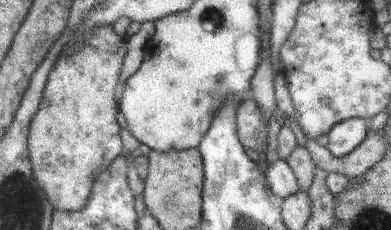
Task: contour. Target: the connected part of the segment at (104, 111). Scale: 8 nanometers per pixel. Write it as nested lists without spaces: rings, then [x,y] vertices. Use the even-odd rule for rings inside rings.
[[[99,26],[83,42],[79,42],[67,56],[58,58],[53,71],[49,74],[46,88],[38,112],[30,123],[29,146],[31,170],[35,180],[46,192],[51,208],[57,212],[75,212],[87,206],[91,190],[97,176],[123,152],[119,124],[117,124],[117,100],[115,88],[122,72],[123,58],[127,50],[125,38],[114,32],[112,26]]]

